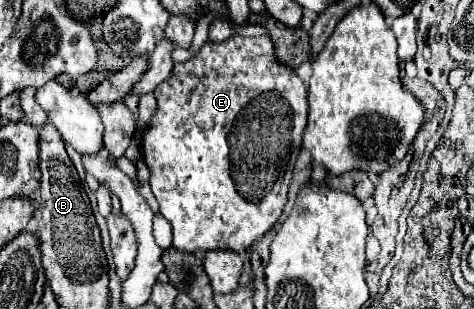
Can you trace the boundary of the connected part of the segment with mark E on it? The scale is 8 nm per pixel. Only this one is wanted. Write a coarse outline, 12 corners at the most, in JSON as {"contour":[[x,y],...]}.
{"contour":[[268,35],[204,43],[144,131],[174,247],[286,205],[308,89]]}

